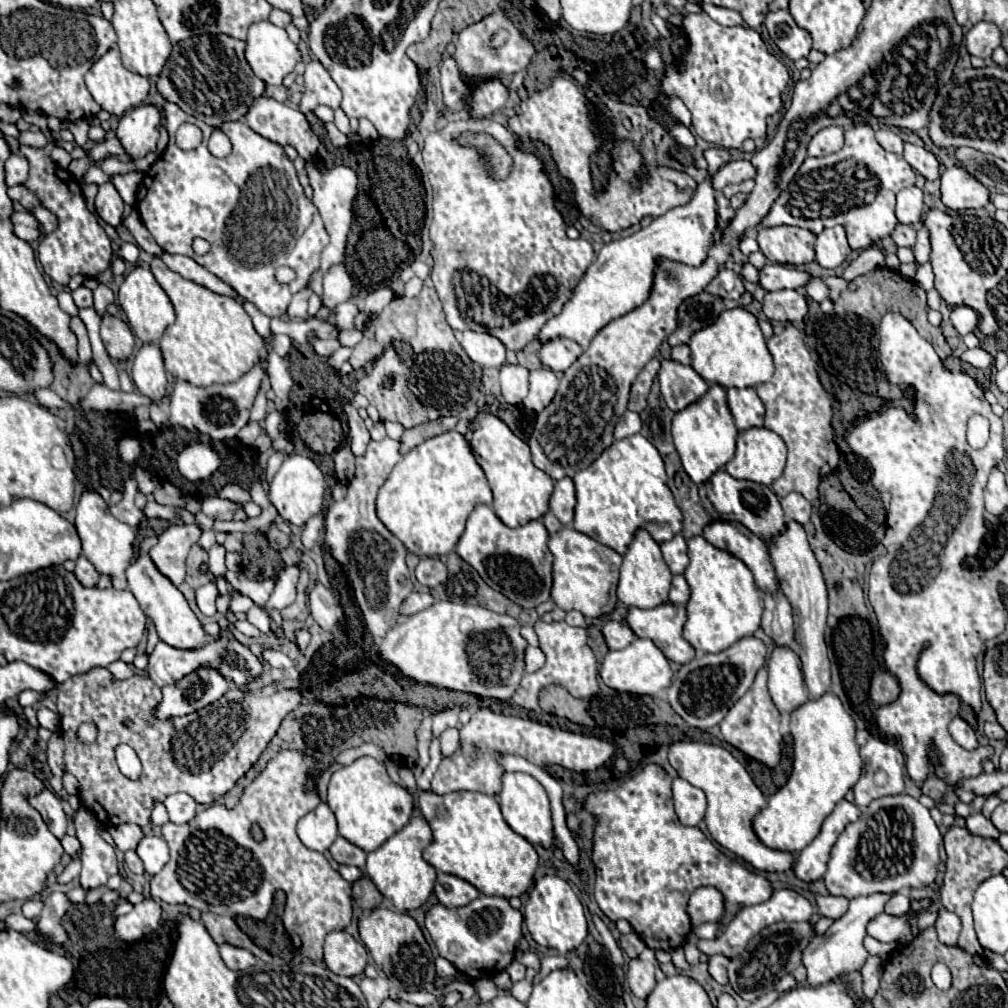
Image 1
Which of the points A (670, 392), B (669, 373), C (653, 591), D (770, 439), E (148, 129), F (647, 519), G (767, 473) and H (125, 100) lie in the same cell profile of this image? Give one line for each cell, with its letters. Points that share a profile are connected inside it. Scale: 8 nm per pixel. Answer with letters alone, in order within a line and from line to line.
A B
C
D G
E
F
H

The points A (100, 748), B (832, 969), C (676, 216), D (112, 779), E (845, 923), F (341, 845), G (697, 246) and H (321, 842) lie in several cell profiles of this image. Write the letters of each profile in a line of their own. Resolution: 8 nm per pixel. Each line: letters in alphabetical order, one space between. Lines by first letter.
A D
B E
C G
F
H

